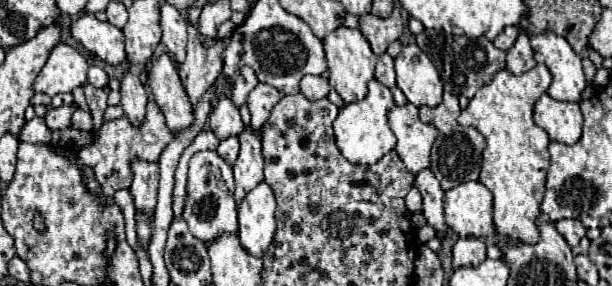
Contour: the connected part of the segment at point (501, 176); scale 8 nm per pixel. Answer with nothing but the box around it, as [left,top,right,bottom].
[457,64,551,244]

